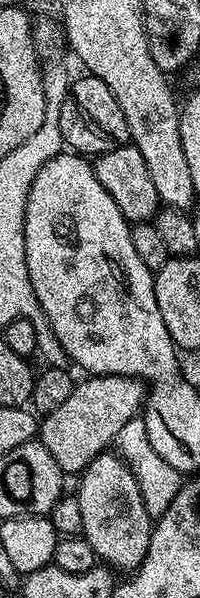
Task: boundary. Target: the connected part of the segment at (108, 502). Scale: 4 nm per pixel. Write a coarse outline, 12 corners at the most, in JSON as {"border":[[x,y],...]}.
{"border":[[120,455],[87,464],[81,535],[102,564],[136,572],[155,519]]}

